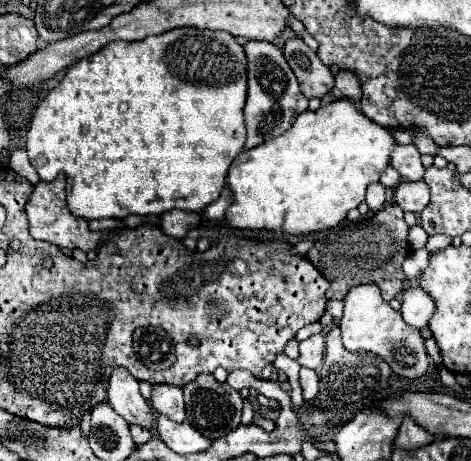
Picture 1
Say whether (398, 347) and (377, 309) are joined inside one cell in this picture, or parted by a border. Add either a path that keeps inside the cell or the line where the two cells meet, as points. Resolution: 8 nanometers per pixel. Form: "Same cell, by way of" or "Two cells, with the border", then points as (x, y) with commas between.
Same cell, by way of (379, 331)

